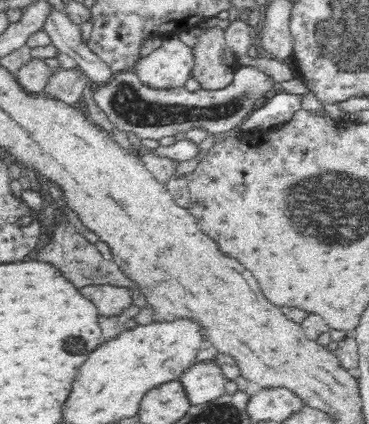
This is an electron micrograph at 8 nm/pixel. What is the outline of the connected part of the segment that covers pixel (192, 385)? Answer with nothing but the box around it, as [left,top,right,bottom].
[179,359,226,405]

